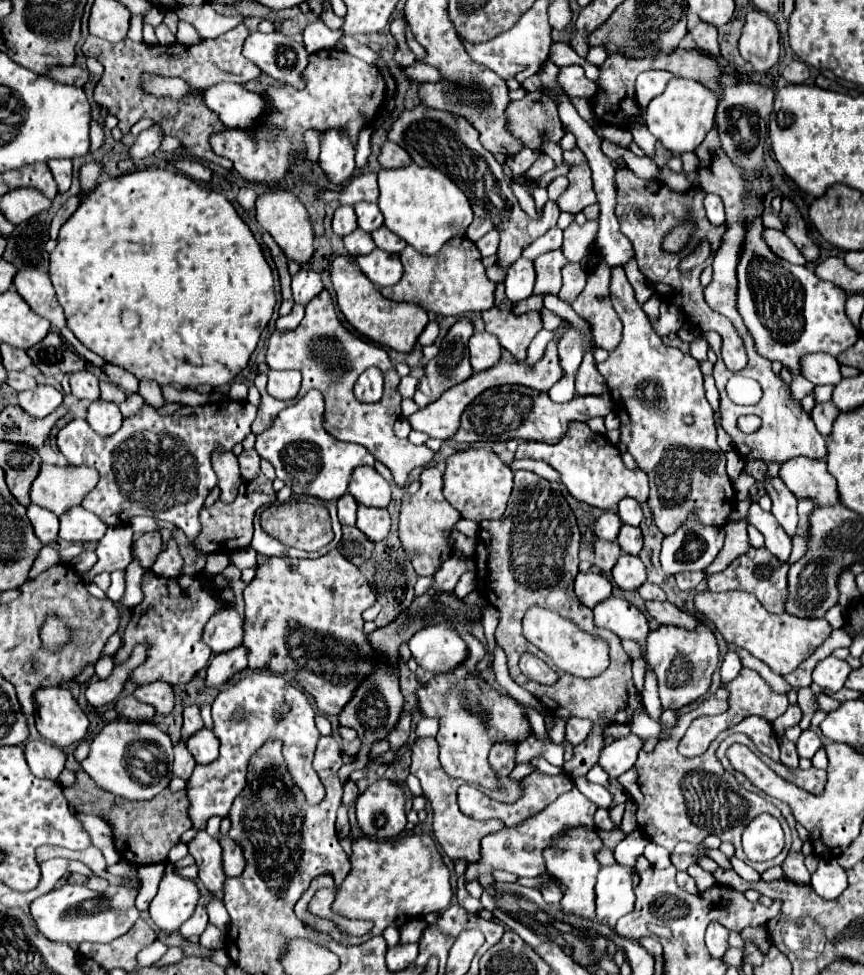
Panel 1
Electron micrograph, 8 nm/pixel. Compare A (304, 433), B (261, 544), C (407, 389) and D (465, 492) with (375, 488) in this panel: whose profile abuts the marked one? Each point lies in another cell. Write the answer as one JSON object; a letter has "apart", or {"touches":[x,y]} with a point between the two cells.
{"A":{"touches":[352,473]},"B":"apart","C":"apart","D":"apart"}

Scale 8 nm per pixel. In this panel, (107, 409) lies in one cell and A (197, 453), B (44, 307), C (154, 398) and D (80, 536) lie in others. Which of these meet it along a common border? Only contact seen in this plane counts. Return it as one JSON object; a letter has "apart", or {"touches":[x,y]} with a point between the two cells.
{"A":{"touches":[101,434]},"B":"apart","C":"apart","D":"apart"}

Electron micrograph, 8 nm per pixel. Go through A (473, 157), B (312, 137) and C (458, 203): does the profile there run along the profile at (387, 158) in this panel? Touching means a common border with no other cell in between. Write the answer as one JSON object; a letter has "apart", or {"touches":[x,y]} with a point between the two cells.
{"A":{"touches":[402,148]},"B":"apart","C":{"touches":[397,167]}}

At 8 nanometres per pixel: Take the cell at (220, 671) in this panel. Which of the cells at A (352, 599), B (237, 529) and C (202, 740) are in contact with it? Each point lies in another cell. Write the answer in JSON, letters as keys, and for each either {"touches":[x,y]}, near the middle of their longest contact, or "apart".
{"A":{"touches":[245,655]},"B":"apart","C":"apart"}

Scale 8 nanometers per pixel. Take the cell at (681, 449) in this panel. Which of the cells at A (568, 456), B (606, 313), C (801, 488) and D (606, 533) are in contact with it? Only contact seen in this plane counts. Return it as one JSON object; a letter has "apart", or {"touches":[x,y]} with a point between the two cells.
{"A":{"touches":[647,481]},"B":{"touches":[614,310]},"C":"apart","D":"apart"}

